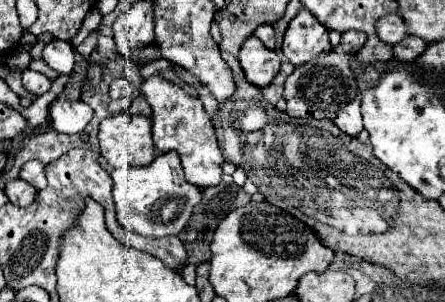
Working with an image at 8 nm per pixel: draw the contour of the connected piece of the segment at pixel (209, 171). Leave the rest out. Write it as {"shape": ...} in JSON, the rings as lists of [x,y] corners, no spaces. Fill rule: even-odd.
{"shape":[[[156,73],[144,79],[140,85],[140,91],[152,107],[152,135],[154,135],[156,149],[162,153],[178,151],[184,167],[184,175],[190,183],[202,189],[210,185],[218,185],[222,179],[220,165],[224,163],[224,157],[214,135],[214,125],[206,115],[202,101],[198,97],[188,95],[180,85],[166,81],[162,73]]]}

